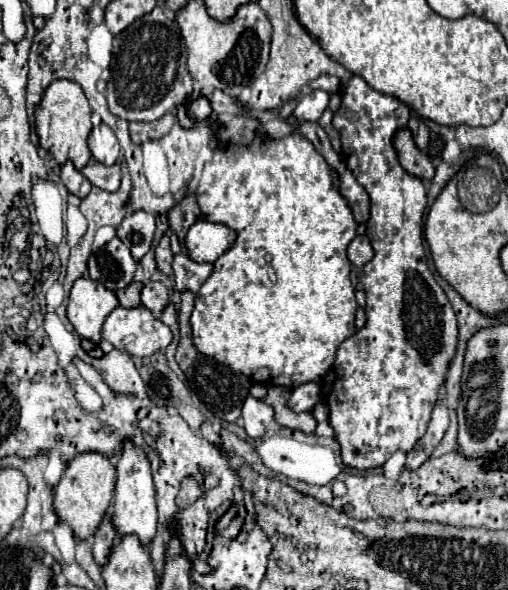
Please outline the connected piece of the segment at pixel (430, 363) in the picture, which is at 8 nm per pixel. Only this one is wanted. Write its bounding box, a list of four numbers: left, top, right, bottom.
[322,76,456,470]

